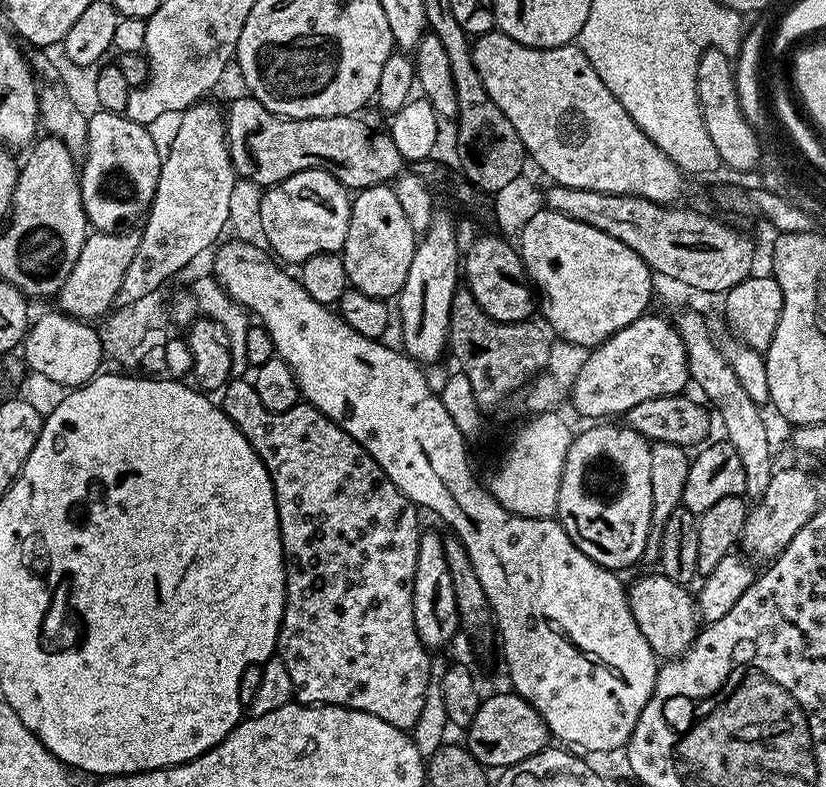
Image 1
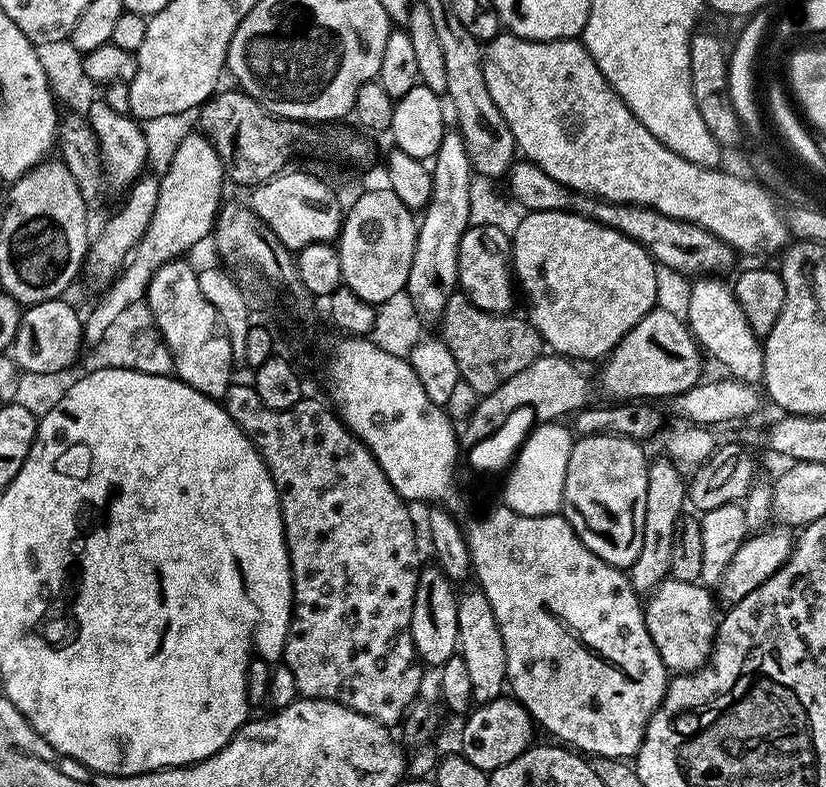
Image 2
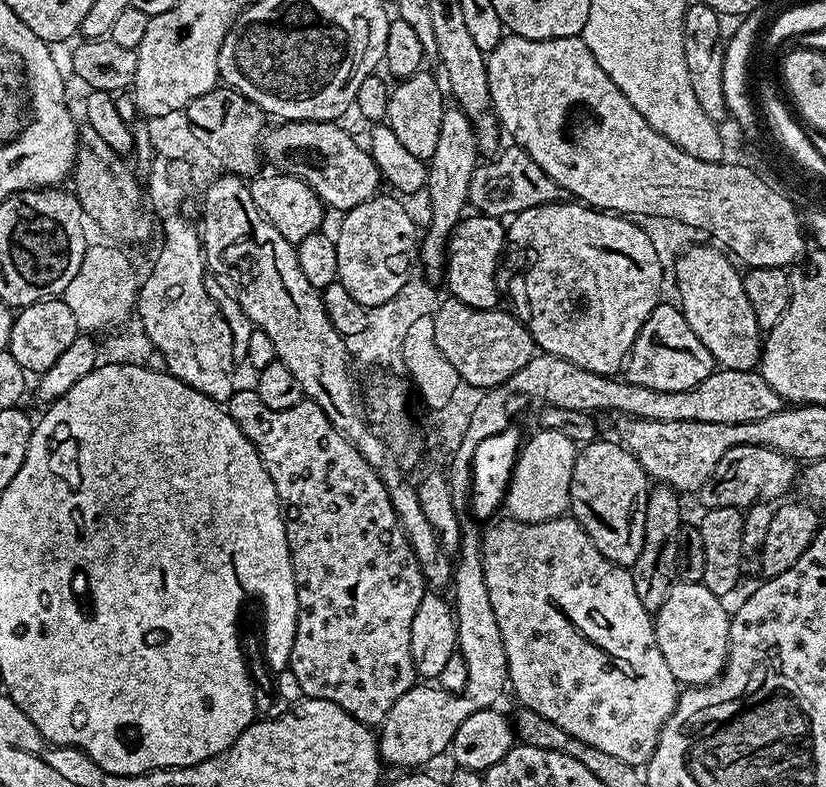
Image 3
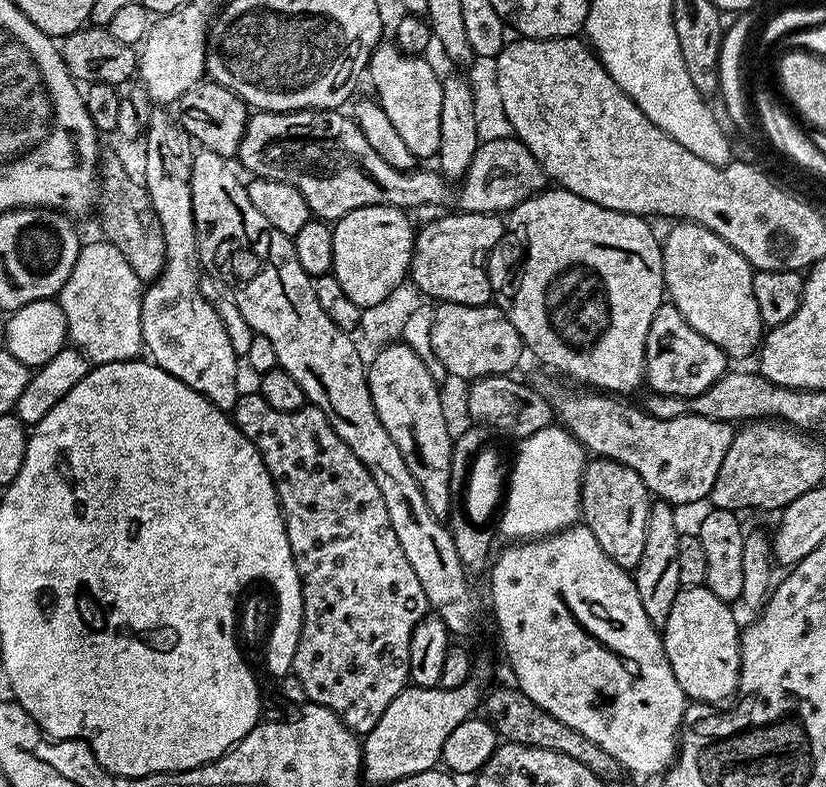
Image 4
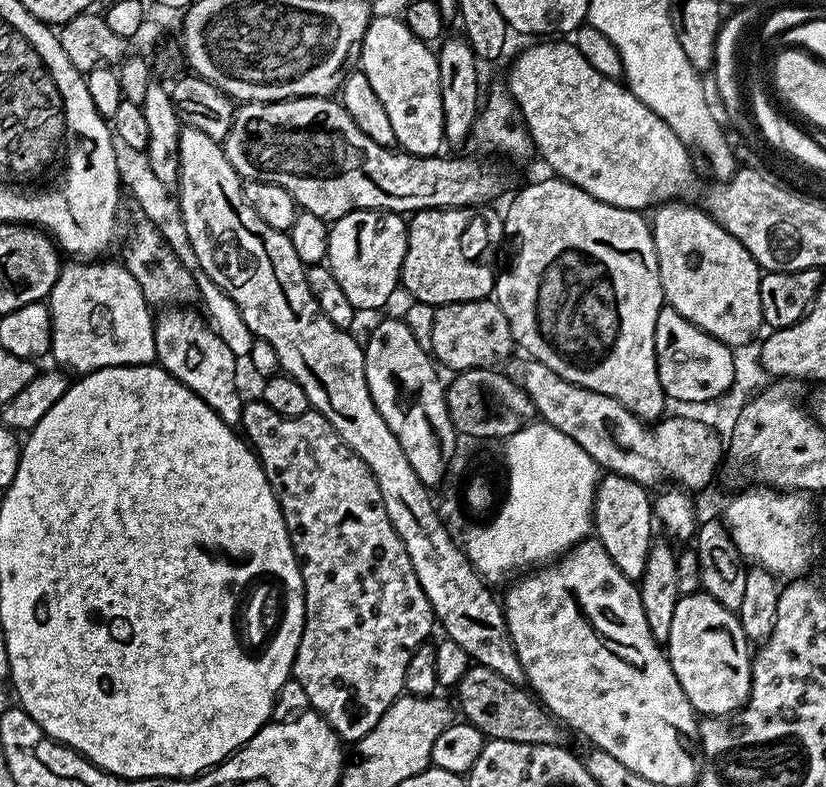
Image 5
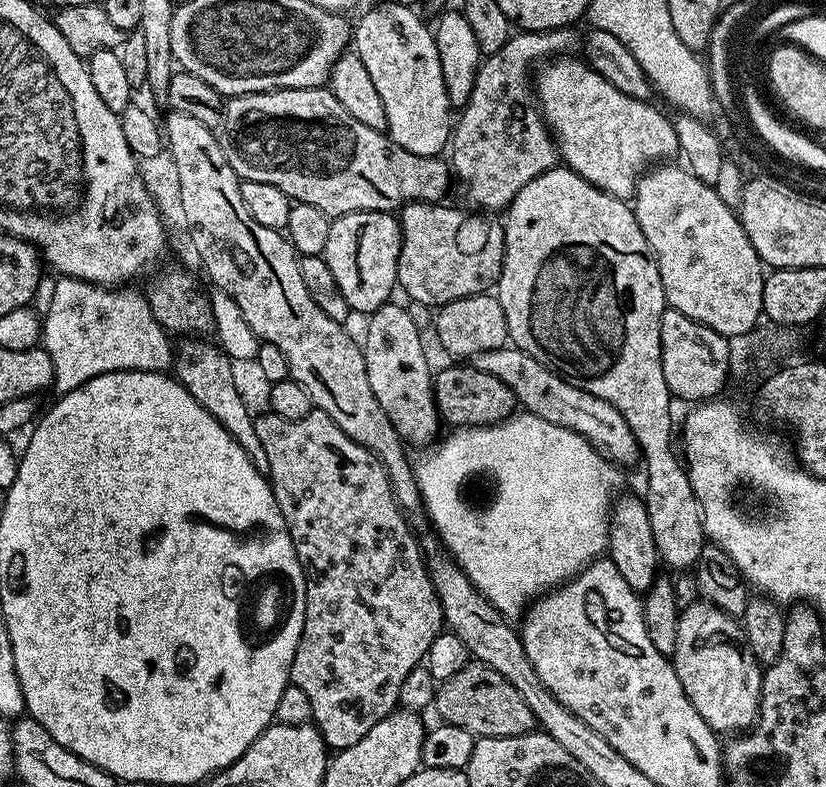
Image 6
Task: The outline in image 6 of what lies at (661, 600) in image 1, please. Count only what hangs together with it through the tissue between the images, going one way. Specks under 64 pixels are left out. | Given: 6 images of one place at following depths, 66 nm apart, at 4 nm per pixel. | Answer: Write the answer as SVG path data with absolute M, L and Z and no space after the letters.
M695 602L680 613L678 622L678 646L670 658L672 667L678 674L678 682L682 682L682 690L686 690L686 698L702 714L705 722L717 734L740 734L755 725L760 714L760 682L762 665L754 658L744 637L744 629L733 617L726 615L720 608L707 602Z

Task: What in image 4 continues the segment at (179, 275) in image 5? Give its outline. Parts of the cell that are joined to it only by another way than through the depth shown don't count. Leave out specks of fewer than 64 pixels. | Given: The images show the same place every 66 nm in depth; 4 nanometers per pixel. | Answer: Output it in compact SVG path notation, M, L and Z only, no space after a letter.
M105 151L98 164L98 212L103 239L122 250L122 258L130 262L130 270L142 282L152 282L164 268L166 243L162 225L151 206L143 183L126 174L125 167L111 151Z

